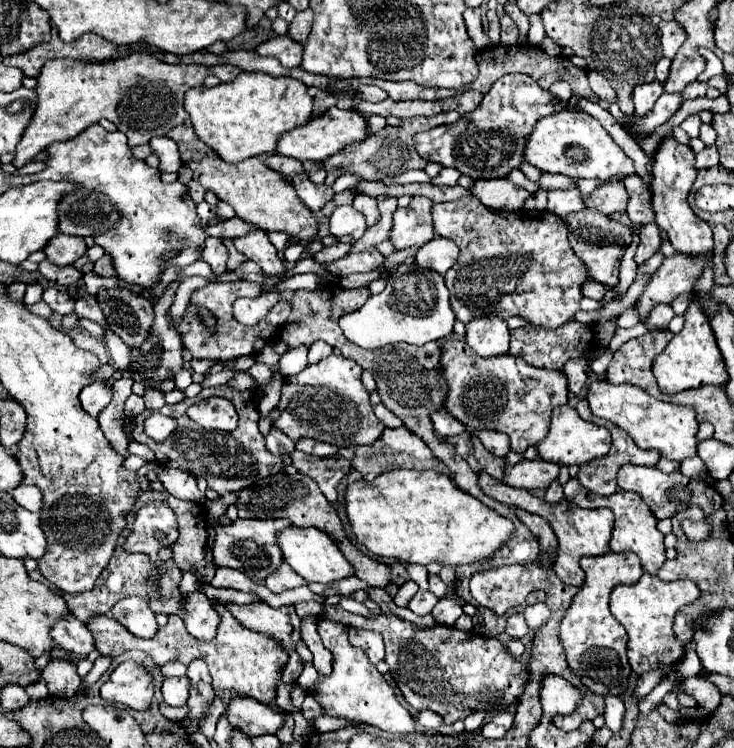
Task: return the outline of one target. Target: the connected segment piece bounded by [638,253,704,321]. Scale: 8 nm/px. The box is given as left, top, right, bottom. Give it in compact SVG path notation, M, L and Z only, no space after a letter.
M684 253L666 257L638 299L640 319L644 321L656 305L672 303L680 293L692 291L700 269L704 269L704 261L700 261L700 257L684 257Z

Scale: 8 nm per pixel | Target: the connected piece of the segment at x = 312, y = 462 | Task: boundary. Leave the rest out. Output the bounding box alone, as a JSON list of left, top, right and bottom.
[290,451,350,501]

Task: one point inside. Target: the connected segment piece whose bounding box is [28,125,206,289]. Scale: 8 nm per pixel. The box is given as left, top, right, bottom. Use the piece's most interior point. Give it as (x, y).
(121, 202)

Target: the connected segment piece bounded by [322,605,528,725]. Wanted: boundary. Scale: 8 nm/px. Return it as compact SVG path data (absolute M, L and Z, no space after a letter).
M324 607L322 617L344 625L380 631L384 635L390 673L402 691L406 703L416 709L430 709L442 715L446 725L464 721L472 711L502 711L518 701L528 683L528 665L508 653L494 637L484 637L474 631L458 631L456 627L420 629L414 623L396 615L378 615L374 621L348 613L342 607Z

